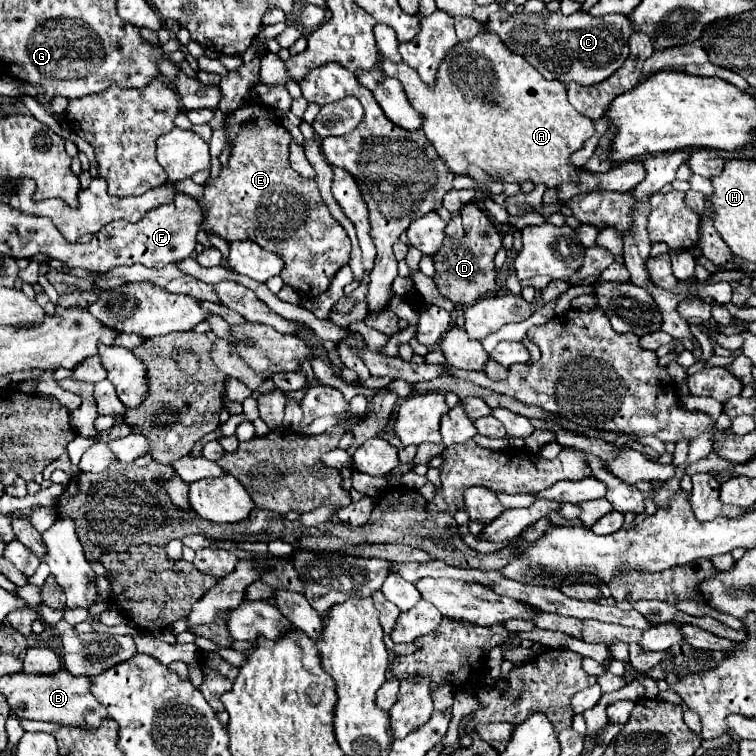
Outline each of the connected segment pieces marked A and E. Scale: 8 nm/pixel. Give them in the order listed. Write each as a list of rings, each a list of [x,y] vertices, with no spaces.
[[[480,31],[476,37],[454,45],[448,57],[444,57],[444,61],[440,63],[434,89],[420,81],[416,69],[404,63],[394,63],[388,57],[382,57],[378,69],[382,71],[382,75],[394,77],[402,83],[412,107],[424,115],[424,133],[428,141],[454,173],[466,173],[468,165],[478,165],[498,181],[522,183],[530,179],[536,185],[544,183],[548,187],[558,187],[560,201],[568,201],[574,195],[584,195],[592,191],[632,191],[644,179],[644,165],[638,159],[618,163],[618,167],[612,167],[606,173],[574,169],[568,159],[584,145],[586,139],[592,137],[594,123],[576,113],[576,109],[572,109],[564,83],[544,79],[524,57],[512,53],[500,41],[500,37],[496,37],[496,33]]]
[[[248,103],[236,111],[232,111],[226,119],[226,135],[232,143],[232,155],[228,169],[222,169],[216,179],[210,179],[204,185],[202,201],[198,201],[202,209],[202,229],[208,235],[218,235],[224,241],[236,239],[250,239],[258,243],[266,251],[274,251],[286,263],[280,277],[286,285],[294,287],[304,297],[318,297],[322,295],[338,269],[350,261],[350,239],[344,227],[330,215],[314,179],[302,179],[288,161],[288,145],[290,133],[280,125],[278,115],[262,107],[258,103]]]

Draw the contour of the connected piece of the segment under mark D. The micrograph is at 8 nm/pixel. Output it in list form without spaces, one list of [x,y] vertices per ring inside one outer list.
[[[468,203],[462,207],[462,217],[464,217],[464,229],[466,237],[464,239],[450,239],[446,237],[444,245],[440,251],[434,255],[434,265],[436,265],[436,277],[434,283],[438,291],[448,297],[452,303],[458,303],[462,307],[468,307],[494,291],[496,287],[496,269],[494,269],[494,257],[498,249],[502,247],[502,237],[492,223],[492,219],[476,205]]]

